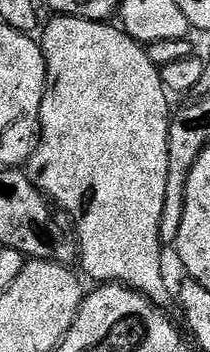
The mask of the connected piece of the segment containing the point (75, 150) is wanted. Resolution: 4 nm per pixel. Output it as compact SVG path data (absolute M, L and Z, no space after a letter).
M56 16L50 17L51 21L44 23L41 28L41 47L43 50L43 57L45 58L45 66L47 67L47 89L43 95L43 101L41 102L41 110L39 111L39 135L37 143L31 153L31 159L29 161L29 175L32 182L39 187L40 192L46 194L58 207L62 208L68 216L71 217L75 231L77 233L77 239L79 242L79 255L77 257L78 263L83 263L82 275L89 279L95 280L91 282L106 282L108 284L124 284L126 288L134 288L136 292L142 294L147 300L151 301L156 306L167 306L163 304L172 303L173 292L167 289L167 280L163 277L163 252L165 252L165 245L161 242L159 237L159 231L161 230L161 210L165 210L165 186L169 182L169 130L171 129L171 117L173 115L173 107L167 99L169 99L169 93L166 88L163 87L163 77L161 75L161 68L158 63L153 59L152 53L148 51L144 45L139 41L134 40L132 36L127 35L123 31L122 27L116 26L114 23L104 22L101 20L86 20L85 18L77 18L76 16Z

